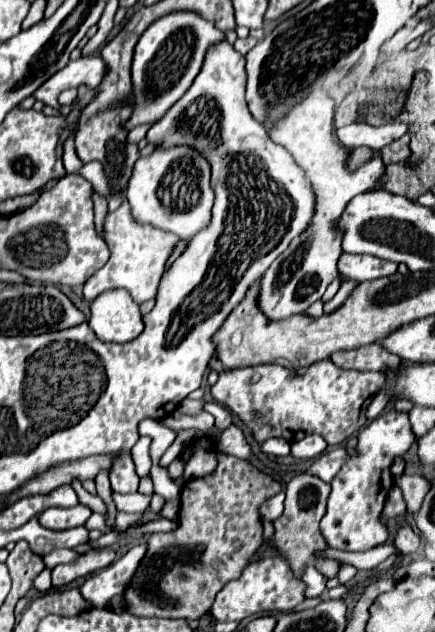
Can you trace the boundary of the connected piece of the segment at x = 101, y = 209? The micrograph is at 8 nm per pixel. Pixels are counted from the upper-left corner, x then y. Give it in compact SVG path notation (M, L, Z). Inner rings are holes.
M94 191L92 199L94 199L94 213L96 213L96 231L102 235L102 225L106 219L106 197Z

